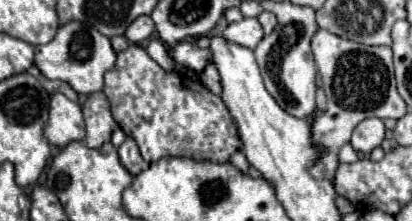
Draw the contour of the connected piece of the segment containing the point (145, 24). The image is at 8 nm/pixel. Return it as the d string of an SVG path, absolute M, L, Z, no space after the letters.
M140 16L140 18L136 18L136 20L128 26L128 30L126 30L126 38L128 38L130 42L134 42L134 44L144 42L144 40L150 38L152 34L154 34L154 22L152 22L150 16Z

